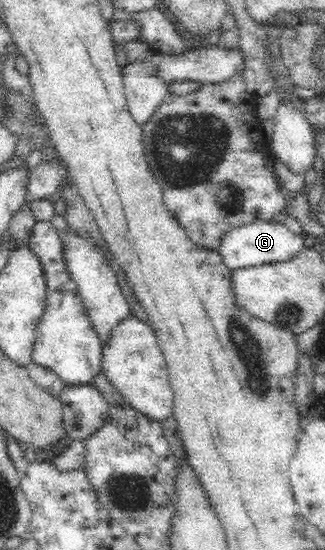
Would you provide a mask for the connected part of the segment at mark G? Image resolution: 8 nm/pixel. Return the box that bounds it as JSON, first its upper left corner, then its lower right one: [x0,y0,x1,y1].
[218,219,305,270]

